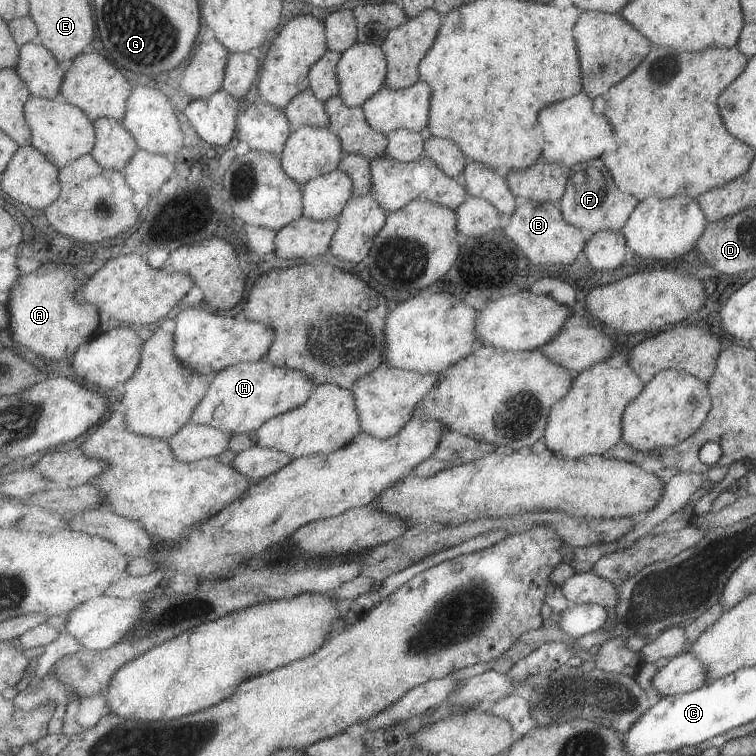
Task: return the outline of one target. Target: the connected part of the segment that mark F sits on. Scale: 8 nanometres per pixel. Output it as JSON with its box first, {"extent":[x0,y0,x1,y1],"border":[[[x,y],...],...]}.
{"extent":[557,158,638,235],"border":[[[599,158],[575,164],[569,173],[565,191],[557,204],[565,222],[586,235],[601,230],[619,232],[638,201],[632,195],[623,195],[615,187],[607,168]]]}

